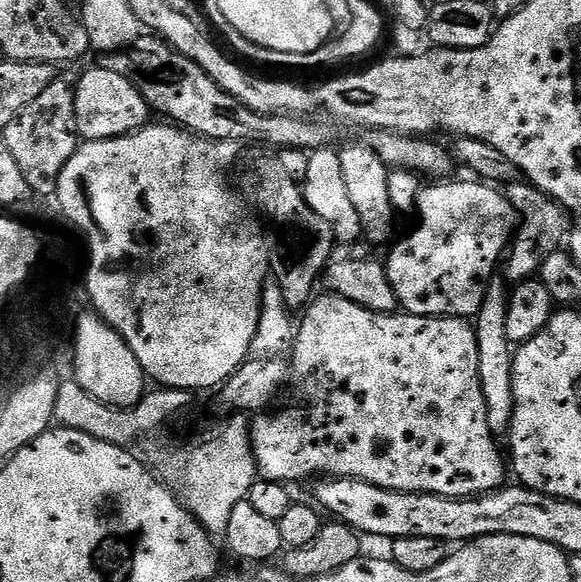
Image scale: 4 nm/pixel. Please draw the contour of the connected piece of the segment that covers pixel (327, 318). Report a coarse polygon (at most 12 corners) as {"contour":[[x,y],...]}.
{"contour":[[309,303],[270,484],[505,487],[476,329]]}

